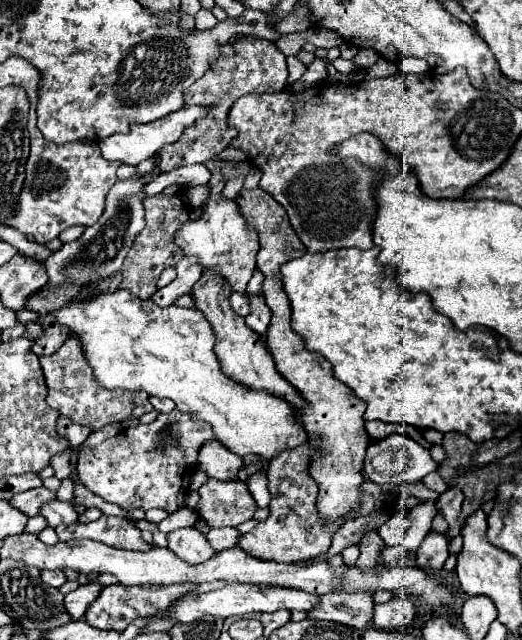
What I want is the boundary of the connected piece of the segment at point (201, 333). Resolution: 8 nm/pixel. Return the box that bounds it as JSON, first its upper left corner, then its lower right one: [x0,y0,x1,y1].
[58,289,306,463]

